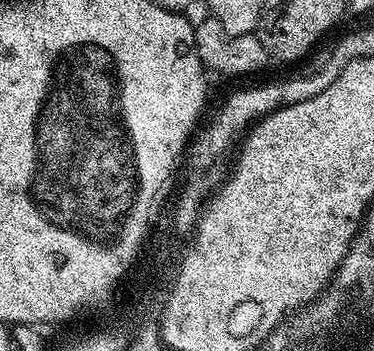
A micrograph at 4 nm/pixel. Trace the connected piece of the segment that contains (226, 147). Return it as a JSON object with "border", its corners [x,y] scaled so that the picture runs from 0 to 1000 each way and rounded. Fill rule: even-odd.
{"border":[[[842,205],[824,208],[821,222],[767,222],[759,234],[725,234],[717,245],[671,245],[663,256],[639,256],[631,268],[618,268],[607,279],[607,293],[596,302],[596,316],[575,336],[575,350],[556,365],[553,382],[543,382],[532,396],[524,390],[521,430],[511,439],[511,484],[527,504],[543,507],[564,481],[575,462],[564,450],[586,450],[594,439],[607,439],[631,425],[634,407],[668,373],[671,362],[693,342],[682,333],[682,313],[717,313],[730,322],[757,302],[778,302],[786,291],[810,288],[810,268],[848,274],[842,256],[858,262],[861,225],[850,225]]]}

